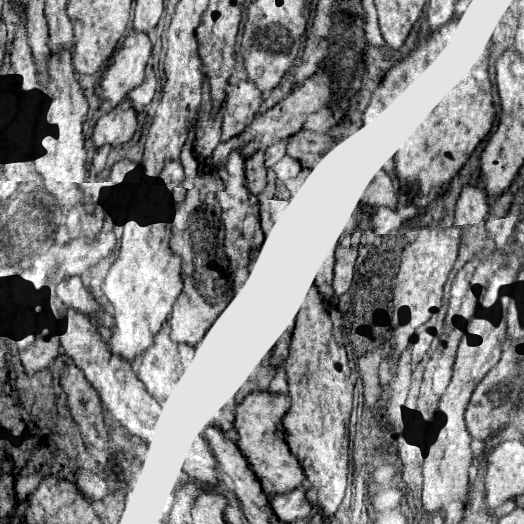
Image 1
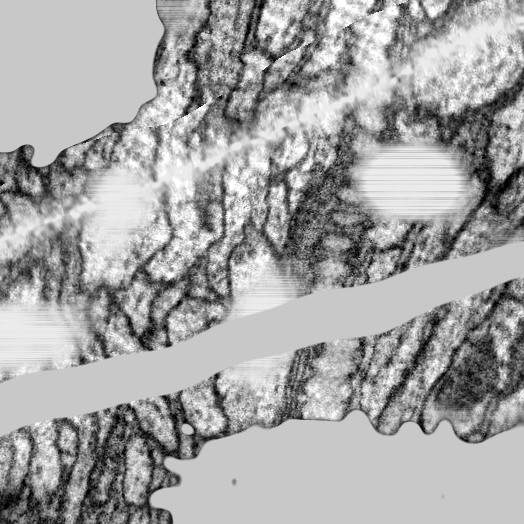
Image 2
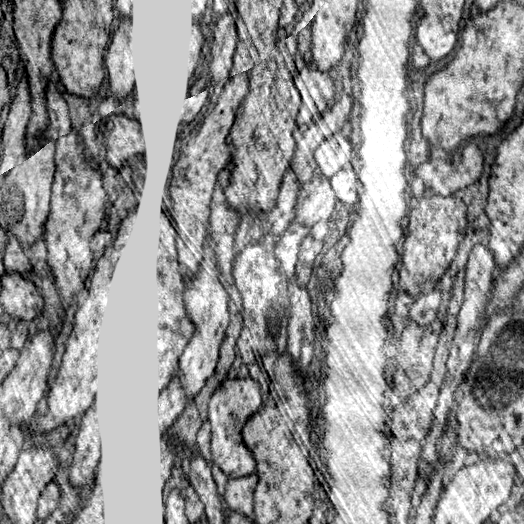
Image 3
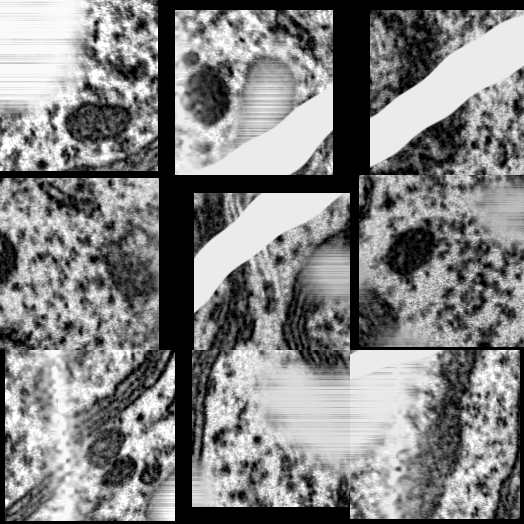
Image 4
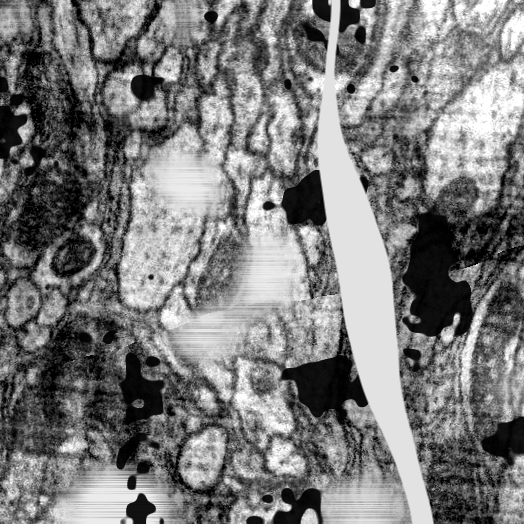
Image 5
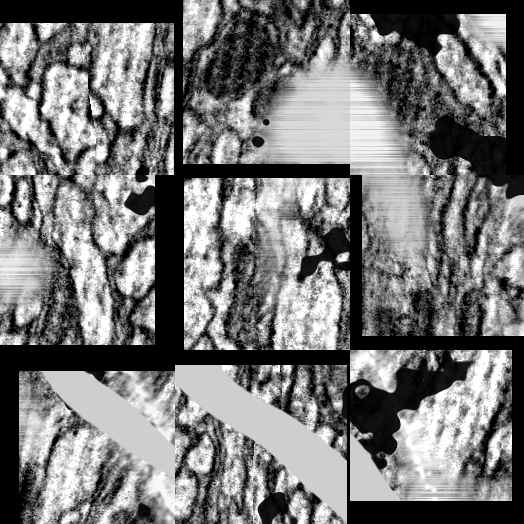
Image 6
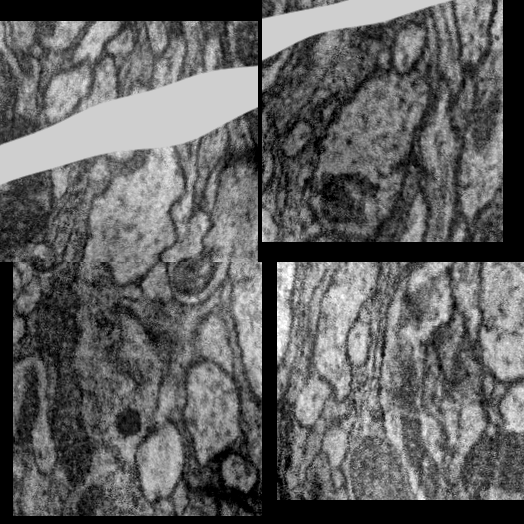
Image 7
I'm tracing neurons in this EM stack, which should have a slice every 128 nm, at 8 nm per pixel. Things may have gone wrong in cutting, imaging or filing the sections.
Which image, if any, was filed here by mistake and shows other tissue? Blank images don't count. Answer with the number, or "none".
4

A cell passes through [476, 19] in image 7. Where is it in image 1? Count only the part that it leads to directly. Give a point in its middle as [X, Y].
[523, 96]

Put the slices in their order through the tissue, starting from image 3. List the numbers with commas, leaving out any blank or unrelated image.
3, 2, 1, 6, 5, 7

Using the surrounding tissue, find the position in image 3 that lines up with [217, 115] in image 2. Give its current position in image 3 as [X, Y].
[238, 169]

